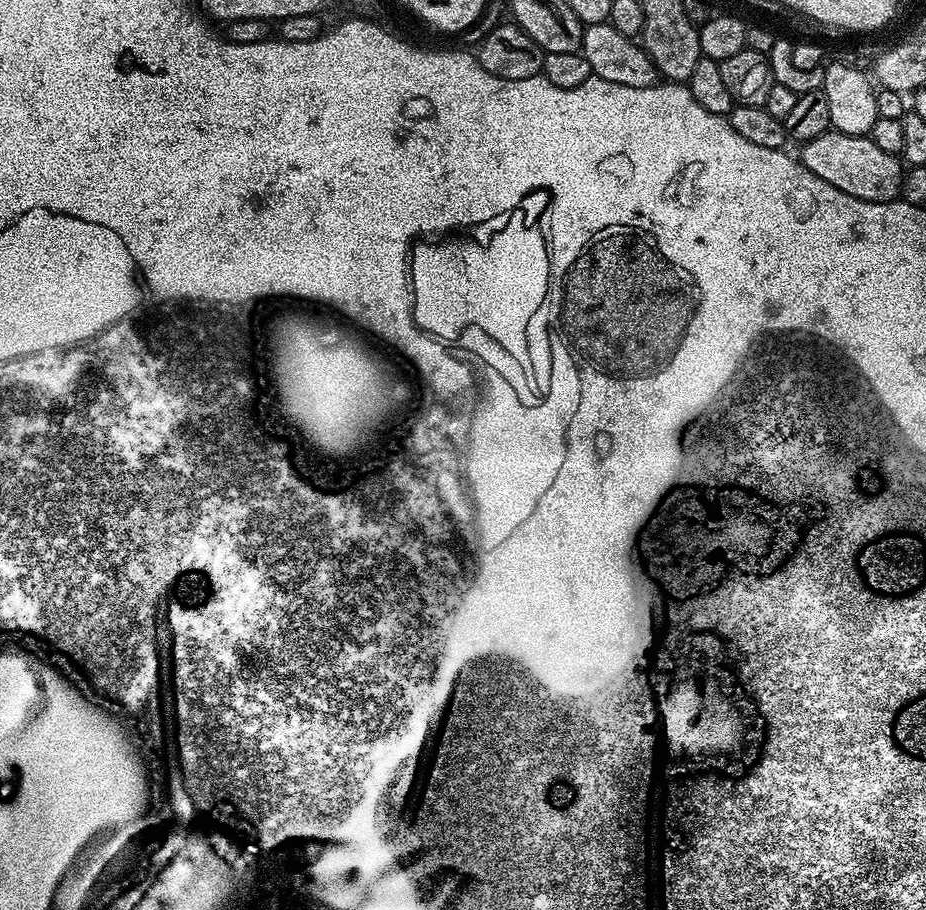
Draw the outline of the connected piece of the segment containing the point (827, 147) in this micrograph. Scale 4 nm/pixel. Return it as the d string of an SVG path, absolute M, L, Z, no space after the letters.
M829 130L820 137L804 142L800 150L798 159L805 168L854 198L862 198L866 202L886 202L901 195L905 175L901 161L874 146L868 136L851 136Z

